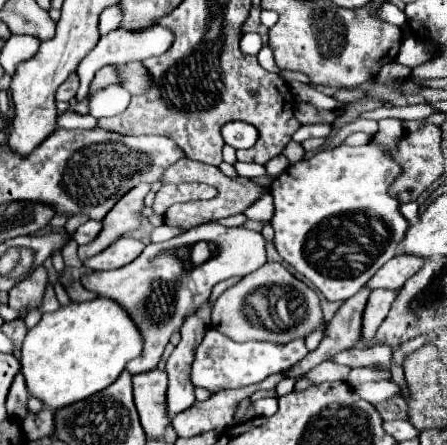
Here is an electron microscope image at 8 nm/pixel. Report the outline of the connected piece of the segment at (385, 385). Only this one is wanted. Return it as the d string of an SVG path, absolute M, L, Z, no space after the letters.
M376 381L376 383L358 385L356 393L366 401L374 399L374 405L378 405L378 403L382 403L386 399L392 399L392 397L400 395L400 387L396 383L392 383L392 381Z

